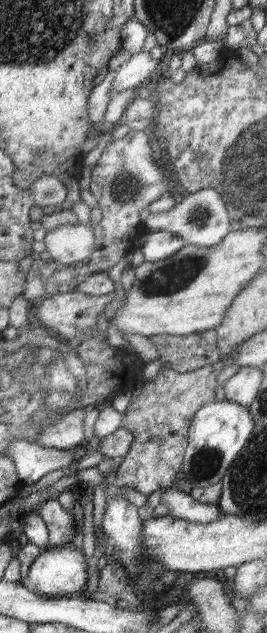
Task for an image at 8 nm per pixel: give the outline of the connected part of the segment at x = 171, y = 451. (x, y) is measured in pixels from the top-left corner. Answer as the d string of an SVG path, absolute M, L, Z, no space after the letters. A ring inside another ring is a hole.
M221 360L185 373L161 367L155 380L143 381L137 400L124 411L122 426L134 433L134 442L128 455L119 460L112 483L135 488L143 495L151 495L165 483L173 483L177 471L182 469L181 461L187 447L187 429L198 411L216 400L217 375L226 364Z

